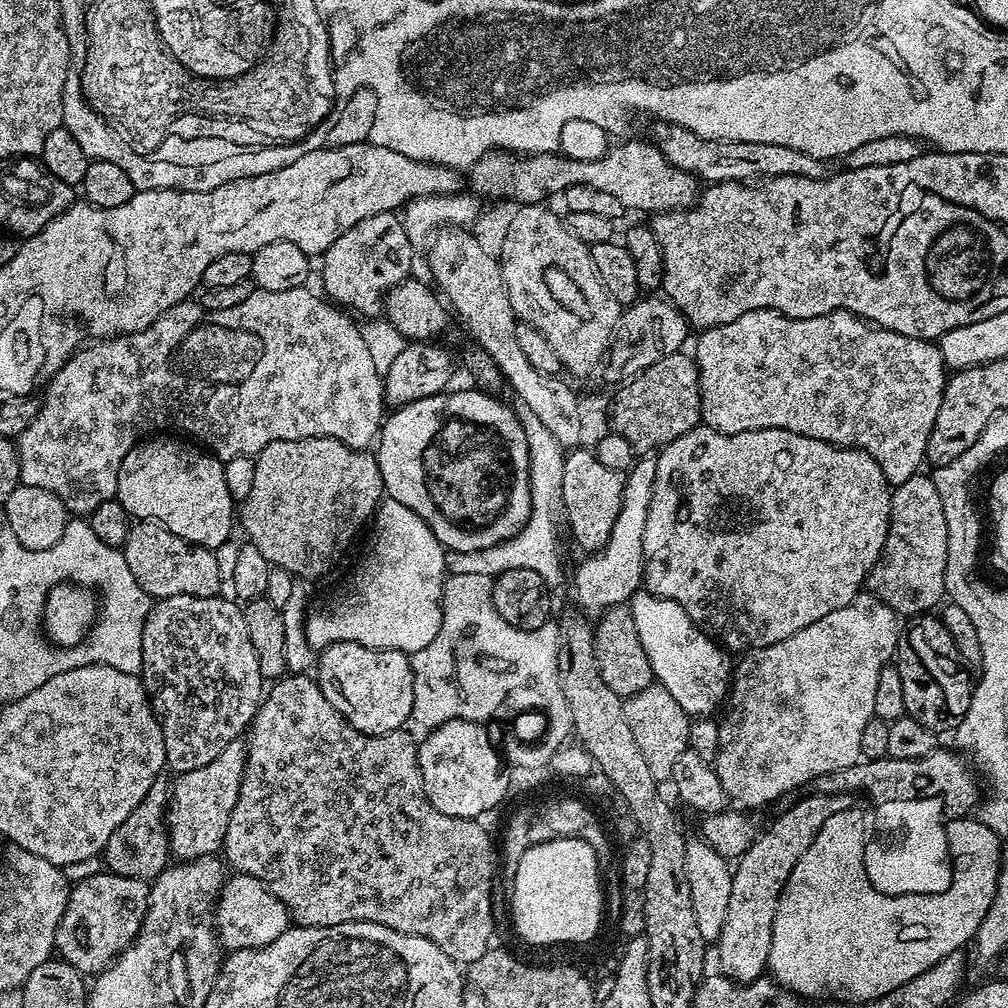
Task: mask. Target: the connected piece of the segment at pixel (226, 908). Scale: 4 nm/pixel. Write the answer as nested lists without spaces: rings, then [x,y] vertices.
[[[236,872],[225,879],[214,905],[214,927],[225,949],[261,948],[290,927],[290,913],[282,901],[258,878]]]

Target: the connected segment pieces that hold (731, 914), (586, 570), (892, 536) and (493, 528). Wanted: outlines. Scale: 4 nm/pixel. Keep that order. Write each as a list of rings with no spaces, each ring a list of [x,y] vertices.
[[[836,792],[833,796],[808,794],[805,800],[800,800],[786,809],[769,826],[768,832],[761,831],[755,842],[735,861],[732,868],[732,885],[730,886],[730,902],[726,909],[726,922],[722,922],[720,937],[714,941],[716,956],[720,959],[719,971],[728,979],[735,980],[737,984],[743,986],[765,975],[770,958],[774,914],[778,910],[778,898],[790,878],[790,870],[794,870],[798,858],[802,858],[806,850],[810,850],[810,842],[814,842],[818,830],[822,830],[822,822],[826,822],[826,818],[831,818],[833,814],[838,814],[842,810],[856,808],[858,804],[856,800],[857,797],[851,792]]]
[[[644,454],[637,459],[631,470],[624,477],[624,497],[622,498],[622,510],[618,512],[618,522],[614,522],[614,530],[610,530],[610,538],[599,552],[585,555],[584,561],[576,568],[576,573],[571,573],[572,592],[576,595],[577,609],[585,613],[603,614],[607,608],[614,604],[628,604],[635,592],[641,591],[644,578],[644,547],[642,546],[642,534],[646,526],[646,514],[650,510],[650,498],[654,486],[654,474],[656,473],[656,456]]]
[[[928,474],[906,478],[906,482],[892,488],[886,542],[878,562],[868,572],[867,591],[893,608],[897,617],[911,618],[931,613],[935,609],[932,607],[936,603],[939,605],[946,596],[947,557],[946,510],[938,486]]]
[[[445,390],[436,396],[420,398],[418,402],[404,404],[403,407],[395,409],[383,421],[378,443],[374,448],[374,455],[380,467],[385,493],[391,499],[402,502],[402,506],[410,506],[410,510],[414,510],[414,514],[418,514],[418,518],[422,518],[428,523],[434,538],[438,538],[438,542],[444,549],[447,551],[485,551],[488,547],[498,546],[500,543],[517,536],[524,529],[524,525],[528,523],[528,516],[532,513],[530,478],[528,477],[530,449],[527,446],[526,435],[523,433],[522,426],[519,425],[518,418],[515,417],[513,409],[507,403],[504,405],[502,401],[496,400],[500,398],[483,390],[475,390],[476,392],[452,391]]]

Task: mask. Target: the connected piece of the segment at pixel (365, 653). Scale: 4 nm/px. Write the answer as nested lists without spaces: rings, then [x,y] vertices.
[[[338,642],[323,649],[318,683],[322,694],[358,731],[368,736],[399,732],[412,720],[414,674],[409,653]]]

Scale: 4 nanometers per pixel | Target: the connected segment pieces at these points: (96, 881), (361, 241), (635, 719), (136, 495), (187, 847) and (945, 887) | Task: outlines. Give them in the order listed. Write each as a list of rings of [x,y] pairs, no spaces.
[[[107,870],[75,881],[56,931],[55,951],[59,959],[70,962],[70,966],[85,974],[103,972],[132,945],[132,939],[140,933],[148,909],[148,890],[149,885],[145,881],[119,876]]]
[[[383,212],[362,218],[362,222],[350,226],[350,230],[346,230],[346,234],[342,234],[334,246],[322,253],[323,291],[327,299],[353,313],[361,312],[361,317],[379,317],[384,311],[384,298],[391,288],[409,279],[412,248],[414,242],[408,237],[404,221],[396,212]]]
[[[658,682],[646,686],[646,690],[638,690],[638,694],[624,700],[624,713],[630,731],[634,733],[634,742],[638,742],[638,750],[642,750],[642,758],[646,758],[646,766],[650,766],[650,774],[658,782],[669,779],[674,770],[674,764],[682,754],[689,751],[688,726],[690,718],[674,702],[670,690],[666,690]]]
[[[145,438],[122,458],[116,499],[137,521],[158,523],[170,534],[203,548],[221,548],[229,543],[232,524],[234,528],[234,502],[226,490],[223,463],[187,439],[164,439],[168,438]]]
[[[243,739],[230,742],[214,762],[198,766],[198,770],[179,773],[170,784],[168,798],[168,847],[177,861],[197,860],[203,856],[216,856],[223,849],[226,826],[230,826],[230,814],[234,814],[234,802],[238,802],[238,790],[244,777],[244,767],[248,757],[248,746]]]
[[[940,798],[898,799],[884,802],[874,809],[874,824],[884,834],[896,834],[897,840],[867,841],[863,850],[863,869],[866,870],[874,890],[887,896],[941,896],[947,895],[953,880],[952,856],[949,854],[949,840],[946,823],[946,809]]]

